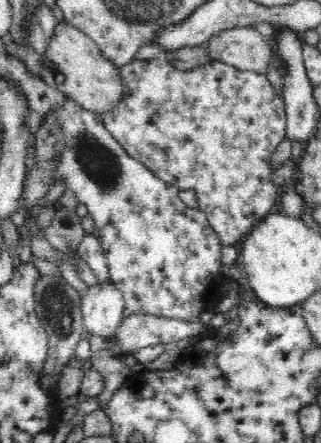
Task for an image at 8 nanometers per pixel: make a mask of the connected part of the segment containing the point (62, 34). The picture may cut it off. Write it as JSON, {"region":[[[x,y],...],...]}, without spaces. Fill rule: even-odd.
{"region":[[[58,22],[50,43],[40,57],[40,77],[51,87],[72,98],[80,107],[103,116],[114,107],[124,95],[124,84],[120,78],[120,68],[104,58],[94,40],[74,25]]]}

